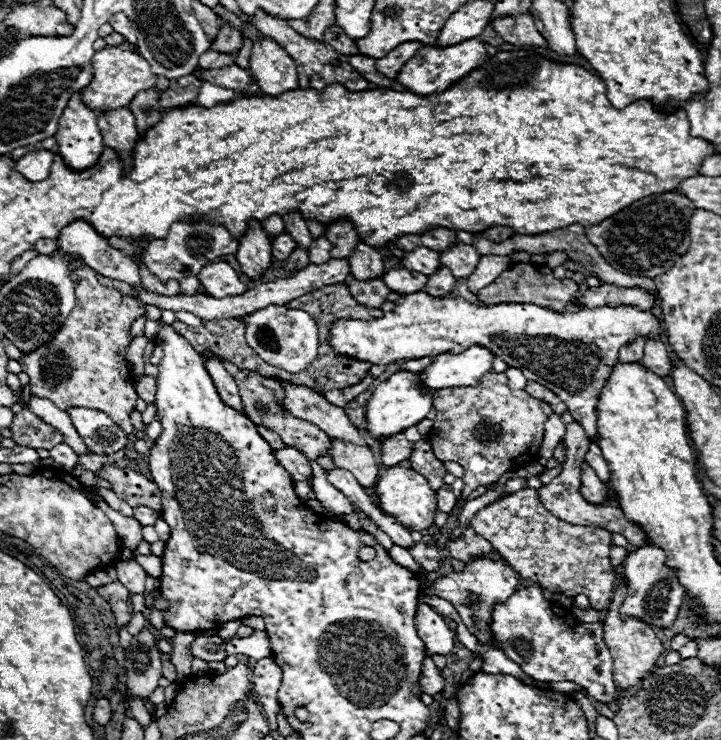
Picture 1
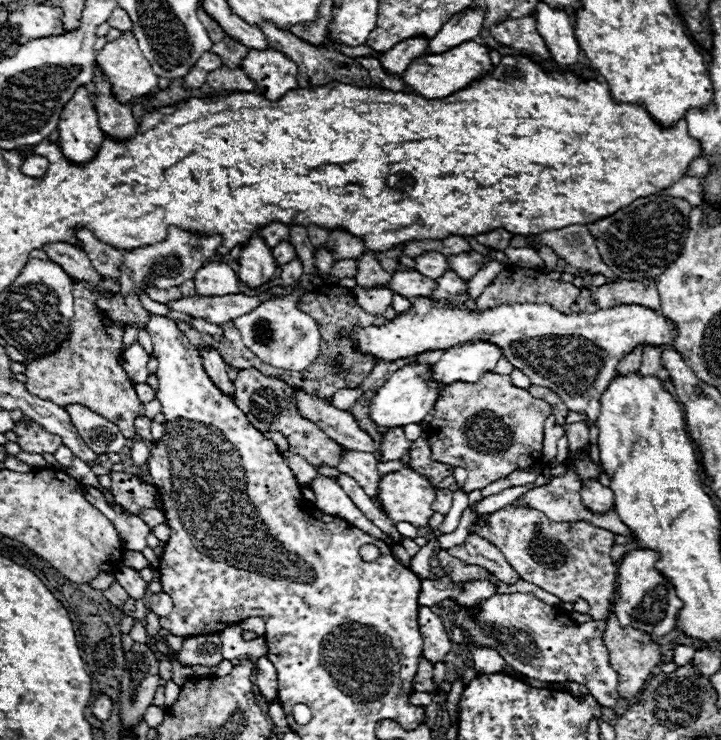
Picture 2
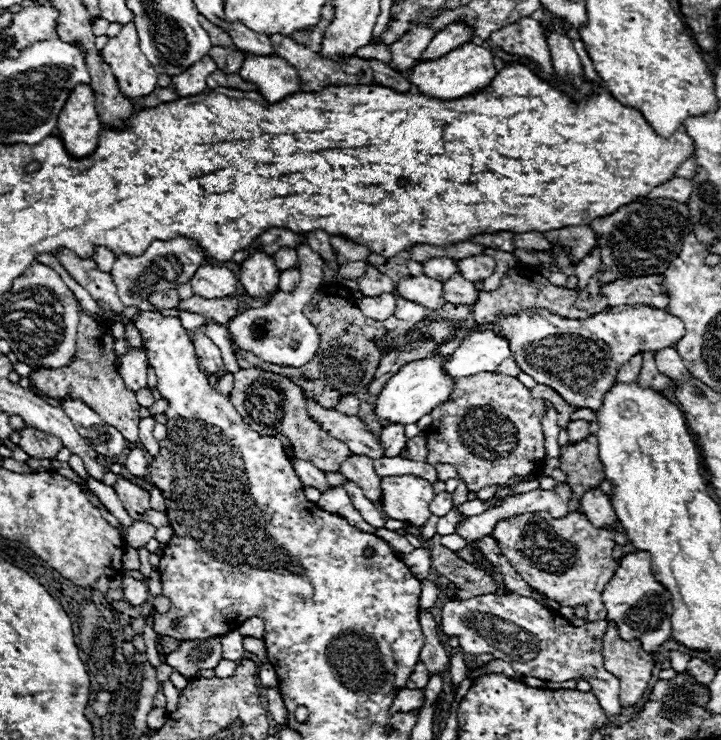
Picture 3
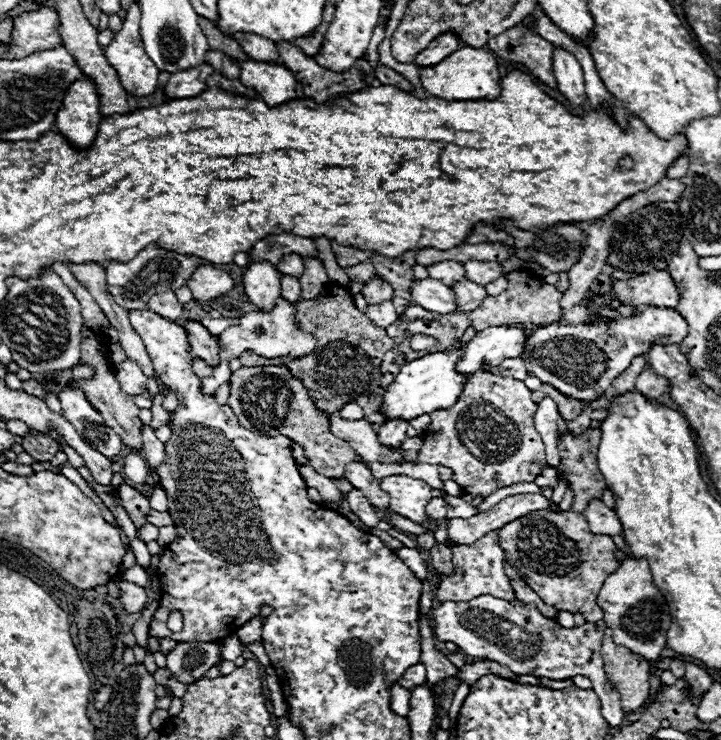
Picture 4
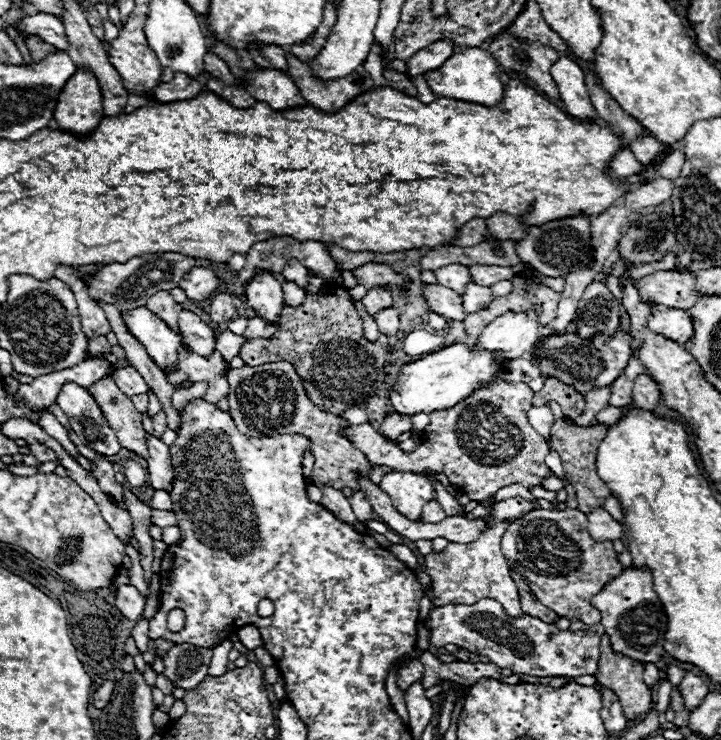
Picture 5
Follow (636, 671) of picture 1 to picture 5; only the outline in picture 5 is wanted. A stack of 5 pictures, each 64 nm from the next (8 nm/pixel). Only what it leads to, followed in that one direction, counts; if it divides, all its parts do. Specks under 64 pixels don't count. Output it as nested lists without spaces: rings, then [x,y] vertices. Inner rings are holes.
[[[606,634],[600,640],[600,650],[598,682],[616,692],[628,720],[646,714],[652,708],[652,692],[644,682],[644,662],[612,652]]]

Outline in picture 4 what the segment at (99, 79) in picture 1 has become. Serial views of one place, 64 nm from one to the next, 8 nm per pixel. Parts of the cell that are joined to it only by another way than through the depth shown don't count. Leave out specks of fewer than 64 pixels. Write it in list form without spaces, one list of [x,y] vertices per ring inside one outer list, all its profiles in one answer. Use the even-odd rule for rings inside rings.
[[[132,4],[128,8],[128,16],[124,20],[122,30],[112,38],[112,42],[104,48],[104,56],[108,56],[112,68],[116,68],[118,76],[120,76],[120,84],[122,88],[130,94],[130,96],[148,96],[158,88],[158,74],[160,70],[156,68],[156,64],[146,56],[144,48],[142,48],[142,38],[140,38],[140,10],[136,4]]]

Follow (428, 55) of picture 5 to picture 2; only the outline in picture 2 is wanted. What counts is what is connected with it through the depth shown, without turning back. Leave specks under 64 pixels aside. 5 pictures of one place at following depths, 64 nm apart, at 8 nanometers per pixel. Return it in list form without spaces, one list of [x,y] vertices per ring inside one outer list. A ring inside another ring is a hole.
[[[464,8],[456,16],[452,16],[442,30],[430,40],[428,52],[442,54],[444,50],[454,48],[456,44],[468,42],[482,32],[484,24],[484,10],[482,8]]]

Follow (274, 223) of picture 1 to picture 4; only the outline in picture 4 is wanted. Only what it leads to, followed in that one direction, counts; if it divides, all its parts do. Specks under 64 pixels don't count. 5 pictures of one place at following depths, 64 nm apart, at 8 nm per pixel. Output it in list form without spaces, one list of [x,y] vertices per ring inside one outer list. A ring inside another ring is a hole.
[[[282,232],[276,236],[266,236],[264,240],[256,242],[250,250],[250,260],[268,260],[276,266],[280,258],[290,252],[296,252],[300,256],[318,256],[318,252],[314,250],[314,242],[310,238],[300,238],[292,236],[290,232]]]

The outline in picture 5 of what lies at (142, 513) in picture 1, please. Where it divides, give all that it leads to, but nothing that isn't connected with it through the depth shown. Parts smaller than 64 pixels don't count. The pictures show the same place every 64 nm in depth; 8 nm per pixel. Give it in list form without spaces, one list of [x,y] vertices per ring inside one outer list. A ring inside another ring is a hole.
[[[152,510],[152,524],[166,528],[166,526],[176,526],[176,516],[170,510]]]

